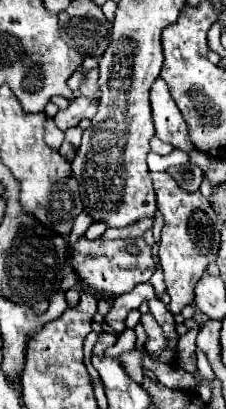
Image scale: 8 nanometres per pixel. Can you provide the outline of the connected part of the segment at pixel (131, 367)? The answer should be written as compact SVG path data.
M134 350L130 354L122 354L120 360L122 360L126 372L130 374L130 378L136 382L142 382L142 378L144 378L144 374L142 374L142 352Z

